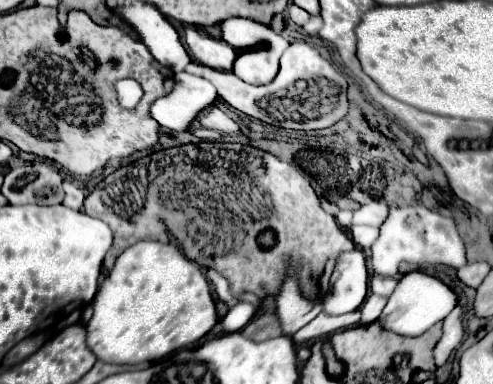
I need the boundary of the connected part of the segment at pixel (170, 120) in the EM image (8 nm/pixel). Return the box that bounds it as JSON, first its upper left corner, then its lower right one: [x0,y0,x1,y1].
[152,73,218,131]

